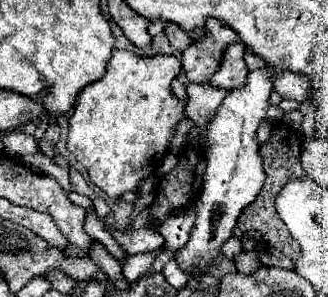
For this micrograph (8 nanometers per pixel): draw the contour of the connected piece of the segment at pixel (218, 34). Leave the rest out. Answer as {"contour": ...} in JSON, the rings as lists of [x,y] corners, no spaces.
{"contour":[[[208,20],[204,40],[198,44],[192,44],[182,54],[184,74],[188,82],[208,84],[210,76],[214,76],[214,72],[218,70],[218,64],[222,62],[222,52],[226,50],[226,46],[234,42],[238,42],[238,36],[234,34],[234,30],[230,30],[218,20]]]}

